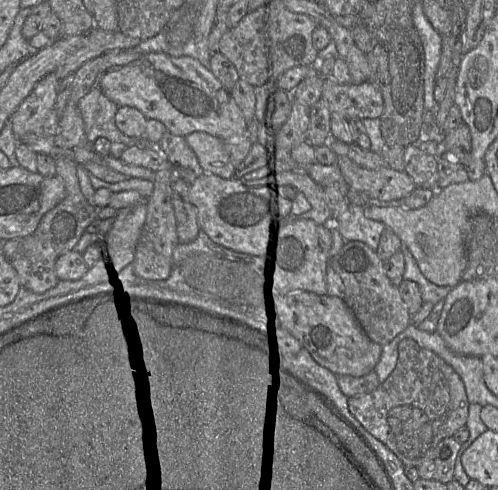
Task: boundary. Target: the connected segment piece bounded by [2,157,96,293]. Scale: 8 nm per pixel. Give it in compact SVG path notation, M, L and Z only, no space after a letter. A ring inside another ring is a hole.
M60 157L55 159L55 167L56 175L66 187L66 197L42 217L33 233L6 241L2 250L3 255L16 270L20 285L34 293L43 293L60 282L55 271L58 257L73 251L96 219L95 206L90 204L81 192L77 178L77 163L67 157Z

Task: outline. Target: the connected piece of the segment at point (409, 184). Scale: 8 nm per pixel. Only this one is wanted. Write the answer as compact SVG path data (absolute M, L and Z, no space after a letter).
M346 155L337 156L336 164L349 188L369 199L400 201L417 188L405 171L396 171L388 165L378 169L366 169Z

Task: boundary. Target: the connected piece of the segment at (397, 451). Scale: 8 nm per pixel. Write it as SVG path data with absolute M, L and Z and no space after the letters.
M405 338L399 343L396 367L377 389L348 400L349 411L363 427L385 444L405 466L415 467L441 440L466 427L469 404L464 383L456 371L436 353L421 347L412 338Z

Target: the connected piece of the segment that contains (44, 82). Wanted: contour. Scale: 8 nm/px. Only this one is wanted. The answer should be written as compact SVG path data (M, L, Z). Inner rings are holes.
M54 73L43 77L11 116L13 133L19 142L28 133L48 137L58 134L56 97L59 80Z

